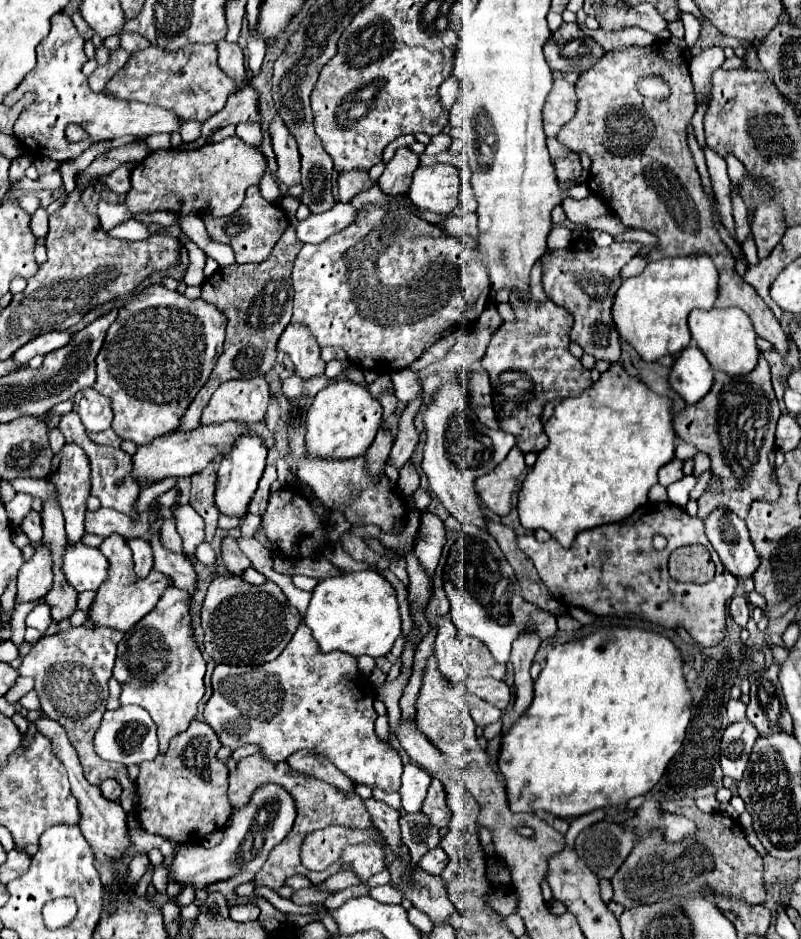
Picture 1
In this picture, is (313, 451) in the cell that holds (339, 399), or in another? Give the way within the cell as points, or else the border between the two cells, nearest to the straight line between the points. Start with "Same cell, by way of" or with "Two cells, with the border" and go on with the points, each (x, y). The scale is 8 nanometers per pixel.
Same cell, by way of (318, 443)

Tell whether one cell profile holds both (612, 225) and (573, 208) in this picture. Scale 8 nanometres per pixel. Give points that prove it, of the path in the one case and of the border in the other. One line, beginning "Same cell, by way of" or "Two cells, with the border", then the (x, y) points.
Two cells, with the border (583, 228), (583, 226), (589, 220), (592, 220), (593, 218), (598, 218), (599, 216), (608, 215), (609, 212)

